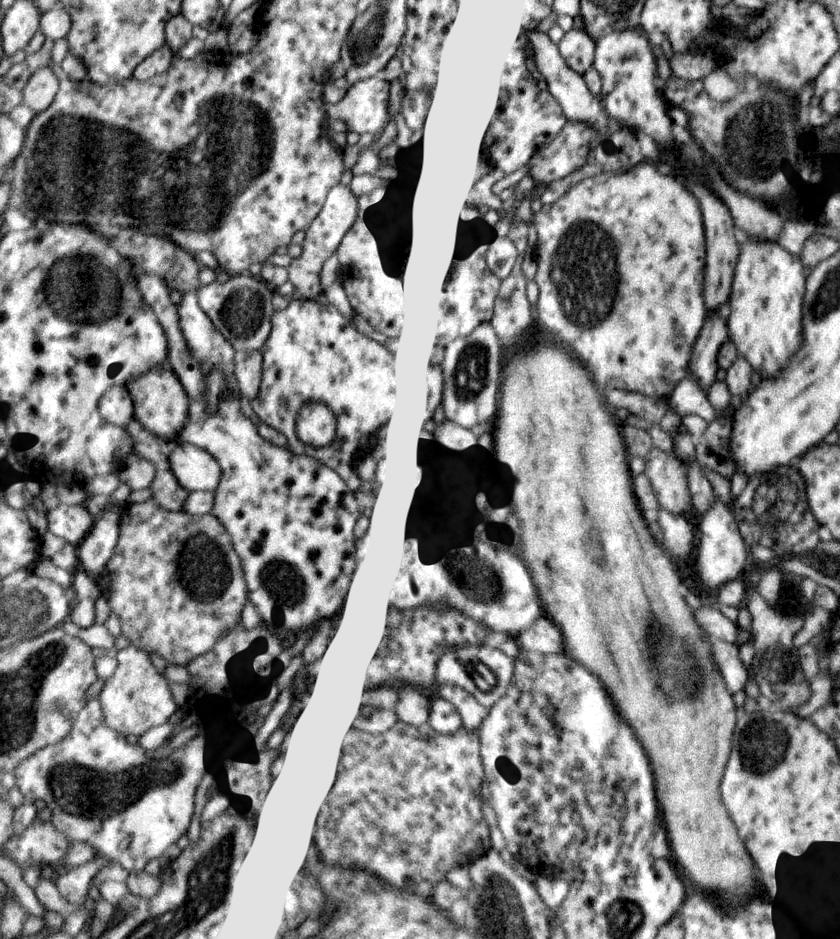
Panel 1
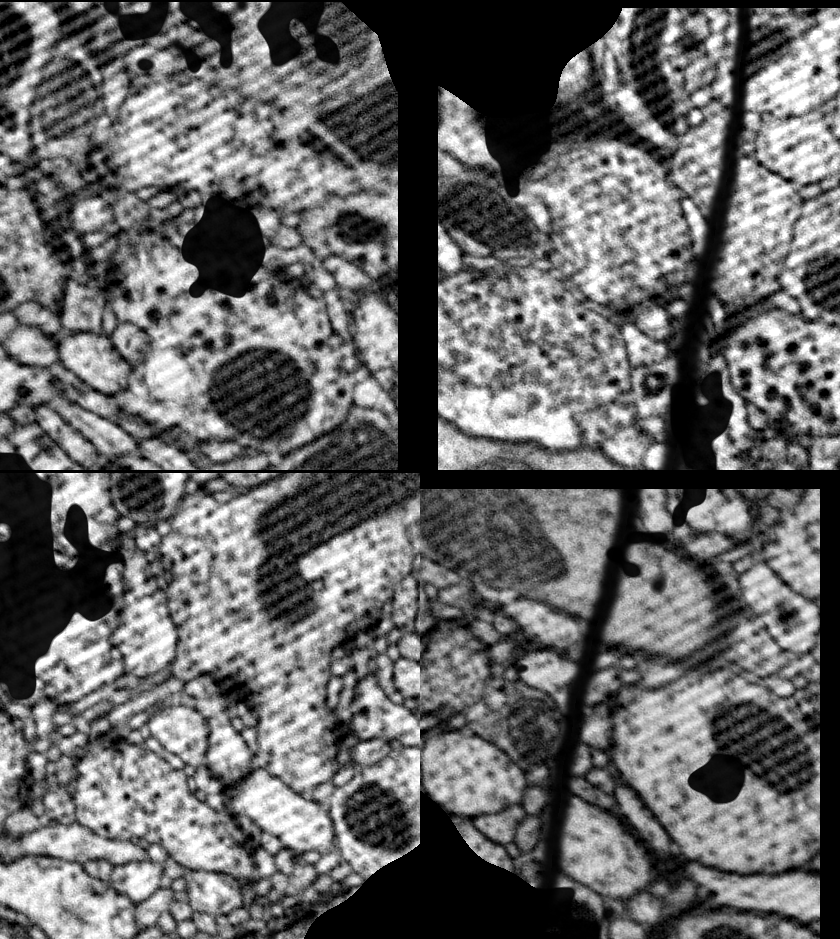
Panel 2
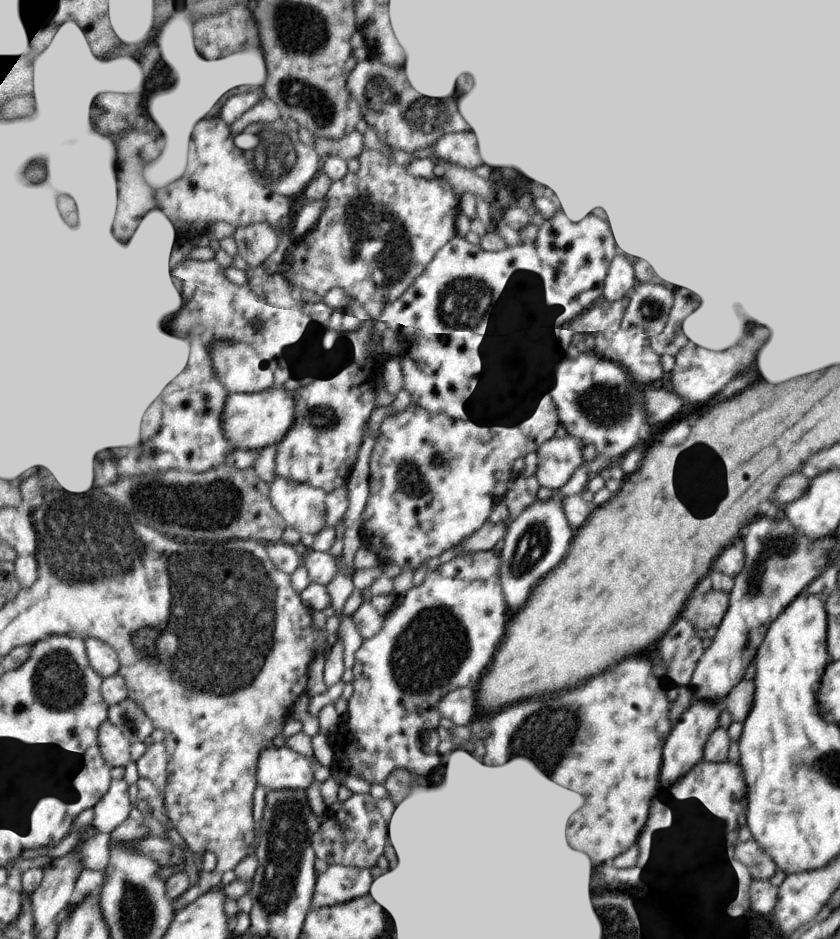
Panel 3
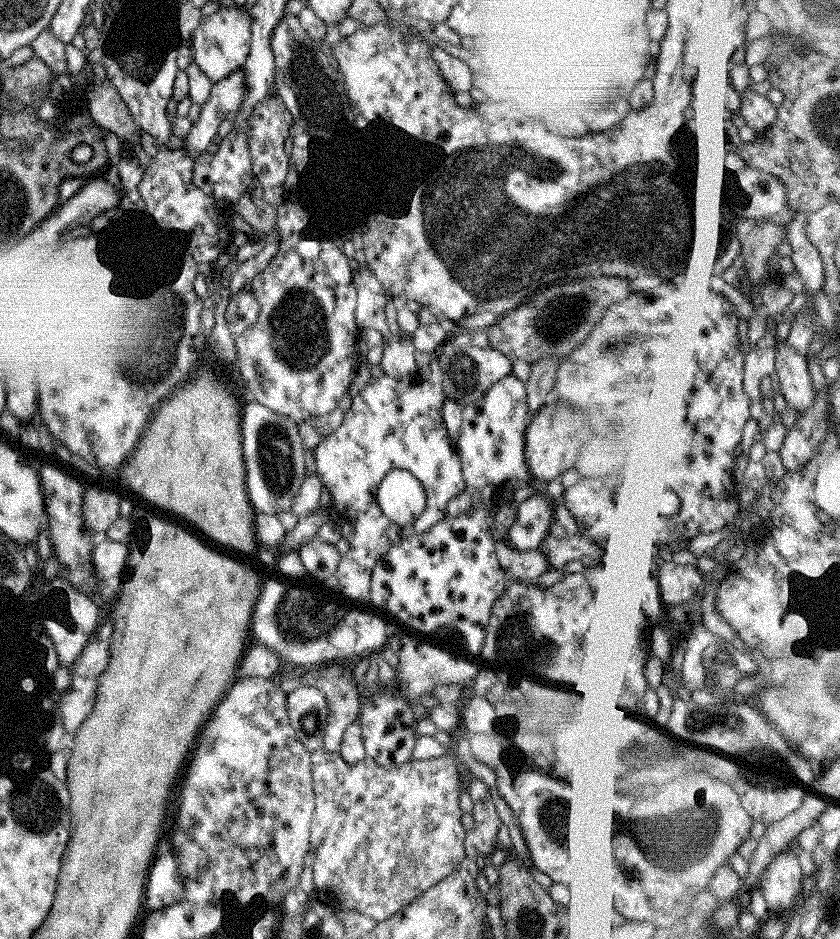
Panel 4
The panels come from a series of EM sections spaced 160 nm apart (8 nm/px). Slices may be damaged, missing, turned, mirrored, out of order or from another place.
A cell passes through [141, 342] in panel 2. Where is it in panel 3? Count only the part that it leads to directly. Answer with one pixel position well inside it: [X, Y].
[237, 365]

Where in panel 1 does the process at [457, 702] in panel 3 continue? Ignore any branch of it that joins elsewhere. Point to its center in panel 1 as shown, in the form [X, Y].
[500, 254]

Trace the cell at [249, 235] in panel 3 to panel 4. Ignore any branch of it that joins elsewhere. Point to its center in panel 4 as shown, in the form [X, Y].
[679, 584]

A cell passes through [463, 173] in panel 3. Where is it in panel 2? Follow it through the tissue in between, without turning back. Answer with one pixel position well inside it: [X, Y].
[802, 149]

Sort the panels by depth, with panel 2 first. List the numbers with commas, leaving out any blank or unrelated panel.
2, 1, 4, 3

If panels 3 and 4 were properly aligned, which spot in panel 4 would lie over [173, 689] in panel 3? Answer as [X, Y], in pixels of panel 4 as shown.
[494, 147]

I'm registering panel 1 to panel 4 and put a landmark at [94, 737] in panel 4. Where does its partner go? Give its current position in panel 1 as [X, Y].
[693, 690]

